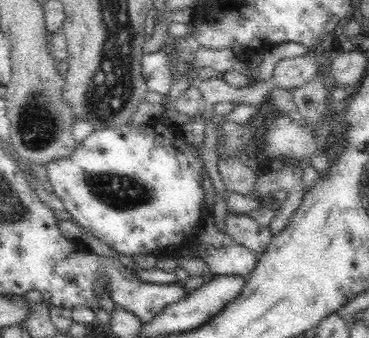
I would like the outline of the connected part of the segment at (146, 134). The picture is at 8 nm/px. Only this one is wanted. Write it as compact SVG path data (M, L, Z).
M152 117L142 125L123 123L93 130L72 154L47 163L45 170L52 195L63 202L77 226L88 229L113 251L129 256L155 249L179 250L193 239L195 223L208 211L201 184L204 163L194 157L183 140L182 126L161 123L158 117Z

